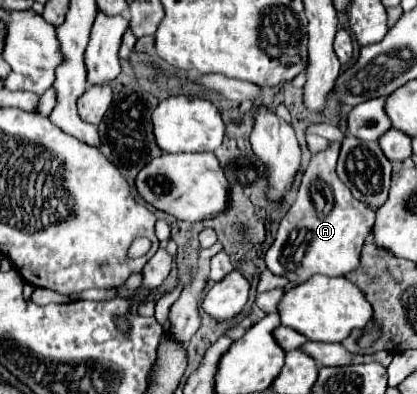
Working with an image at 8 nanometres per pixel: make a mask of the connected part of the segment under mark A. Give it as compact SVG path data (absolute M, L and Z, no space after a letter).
M331 143L327 151L313 155L311 165L303 173L295 203L283 217L277 237L265 253L267 269L275 275L287 277L295 285L305 283L317 273L345 275L357 269L363 241L373 229L375 211L357 201L335 173L337 155L339 143Z

